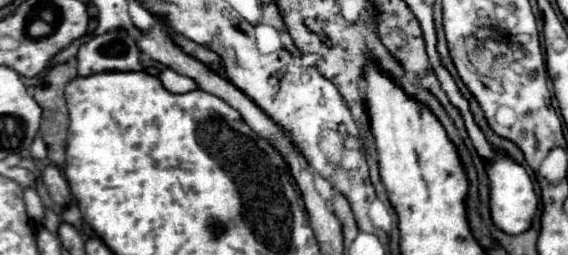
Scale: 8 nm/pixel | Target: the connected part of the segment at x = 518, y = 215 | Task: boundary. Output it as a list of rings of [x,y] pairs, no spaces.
[[[501,155],[495,161],[495,165],[487,167],[487,177],[489,177],[489,205],[491,205],[493,223],[509,235],[517,235],[529,229],[531,219],[537,211],[537,195],[533,191],[533,183],[527,171],[515,161],[511,161],[509,157]]]

